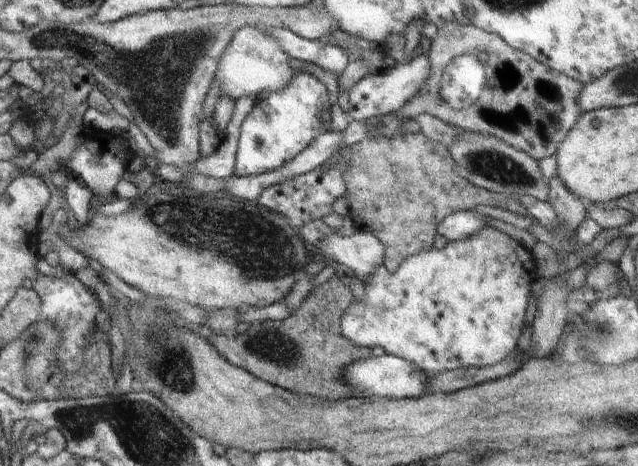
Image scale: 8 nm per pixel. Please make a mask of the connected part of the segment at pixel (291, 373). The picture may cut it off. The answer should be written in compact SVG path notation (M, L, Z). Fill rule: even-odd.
M338 276L330 278L326 283L316 286L308 299L292 311L289 317L281 320L264 320L257 322L241 334L231 338L220 334L206 338L220 355L223 355L232 365L245 369L258 379L267 381L278 388L298 395L318 395L328 400L343 400L344 398L362 397L357 389L344 381L345 368L355 361L372 356L372 348L354 345L341 334L341 319L346 310L355 302L349 284Z

